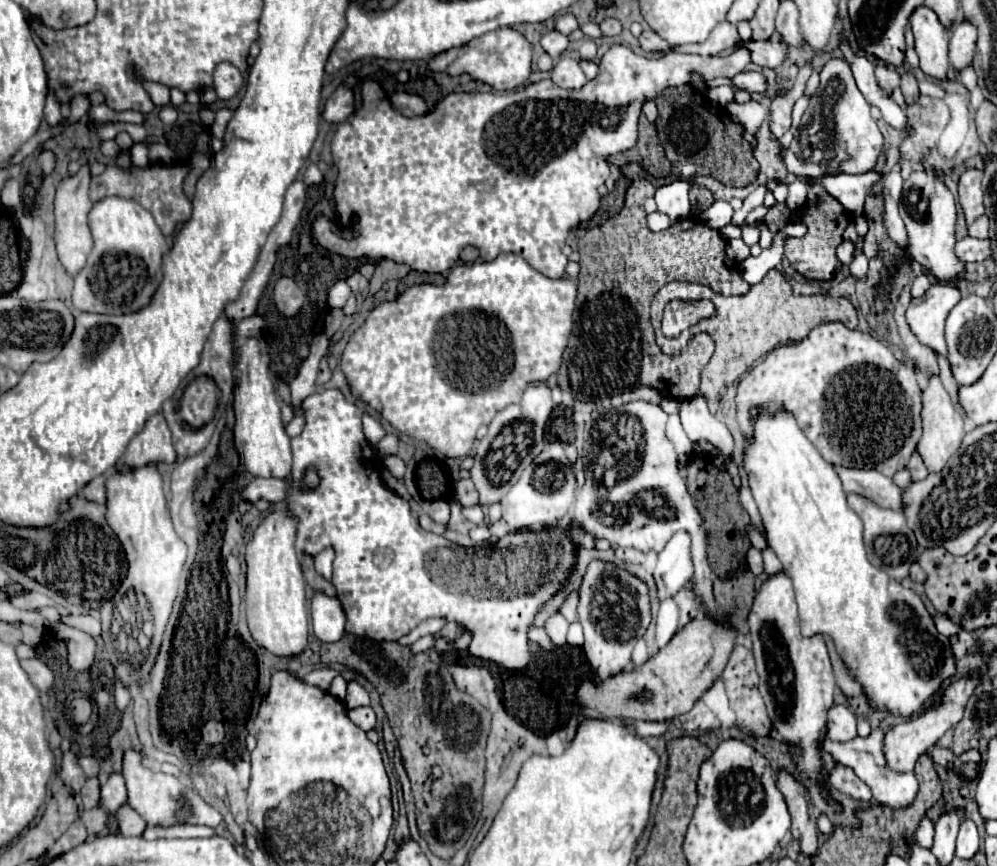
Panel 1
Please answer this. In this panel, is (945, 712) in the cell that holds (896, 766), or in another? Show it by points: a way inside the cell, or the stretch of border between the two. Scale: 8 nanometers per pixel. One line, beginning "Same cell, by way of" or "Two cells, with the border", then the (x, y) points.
Same cell, by way of (897, 767)

